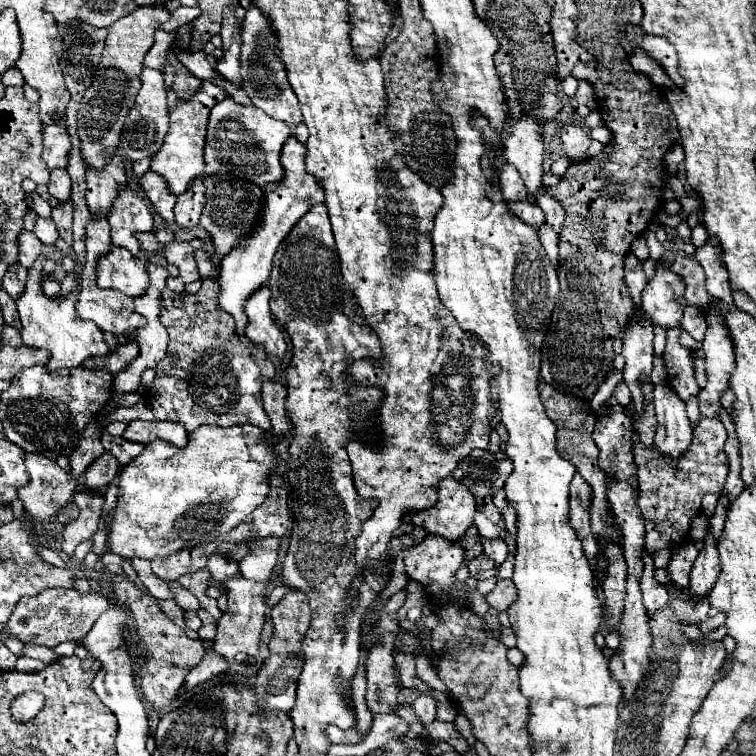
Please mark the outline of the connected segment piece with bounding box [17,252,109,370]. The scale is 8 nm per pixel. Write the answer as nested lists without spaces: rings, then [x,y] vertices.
[[[41,252],[41,256],[33,262],[33,266],[29,268],[27,274],[27,282],[25,282],[25,290],[23,294],[17,298],[17,310],[19,310],[19,318],[21,318],[21,336],[25,346],[33,346],[33,348],[47,348],[51,352],[47,368],[49,370],[61,370],[61,368],[77,368],[83,364],[85,358],[91,356],[105,356],[109,352],[107,342],[103,340],[101,330],[87,320],[77,318],[75,312],[75,300],[77,300],[77,292],[59,292],[55,296],[47,296],[41,288],[43,282],[43,264],[49,258],[51,252]]]

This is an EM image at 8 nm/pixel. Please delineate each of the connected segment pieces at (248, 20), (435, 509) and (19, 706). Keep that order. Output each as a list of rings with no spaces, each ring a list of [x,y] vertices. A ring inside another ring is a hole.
[[[251,6],[245,14],[243,22],[243,48],[241,48],[241,74],[243,74],[243,90],[247,92],[253,106],[261,108],[265,114],[269,114],[275,120],[281,120],[285,124],[299,124],[303,122],[297,96],[293,94],[293,88],[287,82],[285,66],[281,66],[277,58],[277,48],[273,46],[273,30],[269,30],[269,20],[257,6]]]
[[[447,476],[439,488],[437,504],[419,512],[409,512],[409,522],[415,526],[423,526],[429,534],[457,540],[473,524],[473,516],[473,494],[459,480]]]
[[[28,690],[13,701],[11,715],[16,722],[27,722],[40,712],[44,701],[45,697],[41,692]]]

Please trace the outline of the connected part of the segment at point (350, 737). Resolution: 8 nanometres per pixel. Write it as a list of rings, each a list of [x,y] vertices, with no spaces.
[[[329,726],[329,740],[333,744],[357,744],[363,740],[361,734],[357,734],[357,730],[337,730],[333,726]]]

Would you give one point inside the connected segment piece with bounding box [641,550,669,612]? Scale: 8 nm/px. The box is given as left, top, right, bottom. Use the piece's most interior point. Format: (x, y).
(655, 596)

